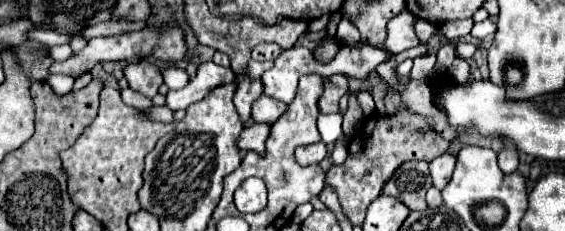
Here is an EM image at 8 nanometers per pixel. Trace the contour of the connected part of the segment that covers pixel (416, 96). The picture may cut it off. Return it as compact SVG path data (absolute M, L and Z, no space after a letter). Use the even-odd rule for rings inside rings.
M421 79L415 84L407 84L401 99L410 111L422 115L429 127L444 139L453 141L459 137L459 130L450 126L446 115L433 105L432 90L428 80Z

